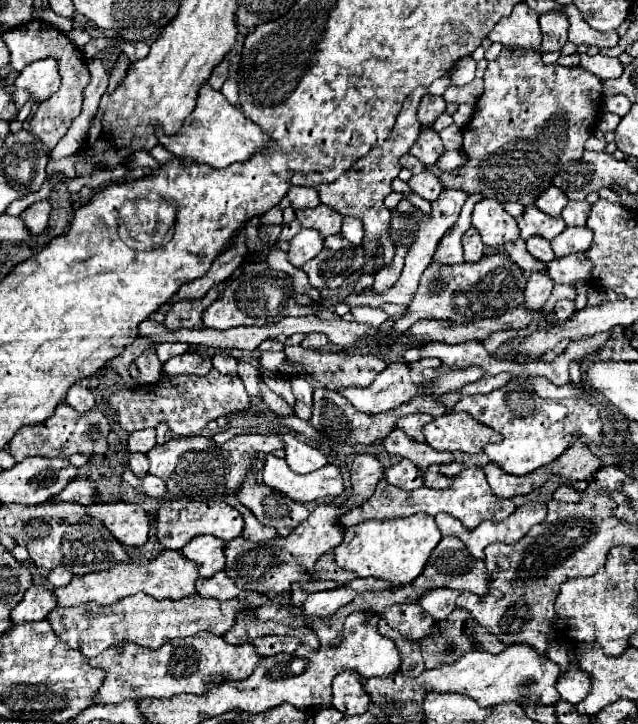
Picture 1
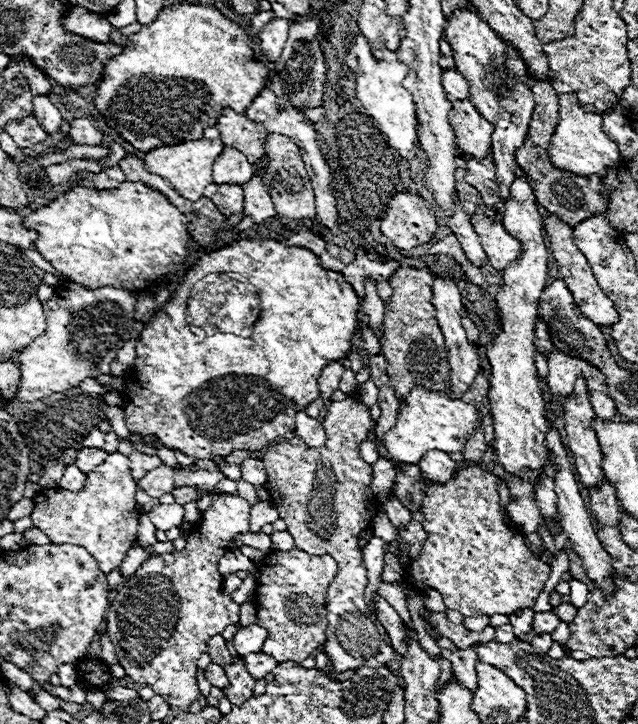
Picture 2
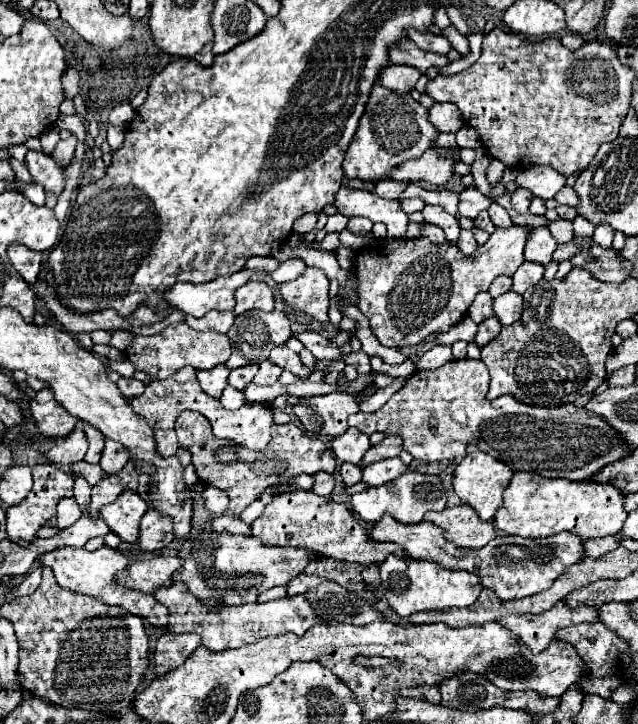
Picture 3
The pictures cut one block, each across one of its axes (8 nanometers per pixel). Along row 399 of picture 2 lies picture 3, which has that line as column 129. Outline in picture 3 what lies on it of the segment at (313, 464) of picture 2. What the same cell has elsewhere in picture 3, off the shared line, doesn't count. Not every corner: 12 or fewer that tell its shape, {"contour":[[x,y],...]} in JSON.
{"contour":[[186,322],[136,336],[126,356],[164,380],[184,366],[226,364],[230,342]]}

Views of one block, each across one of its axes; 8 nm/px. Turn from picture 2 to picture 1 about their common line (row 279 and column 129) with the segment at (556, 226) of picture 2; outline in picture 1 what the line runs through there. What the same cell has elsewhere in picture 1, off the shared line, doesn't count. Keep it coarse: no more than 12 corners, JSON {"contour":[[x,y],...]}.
{"contour":[[178,550],[146,564],[74,576],[60,606],[112,604],[138,592],[180,600],[196,592],[198,566]]}

